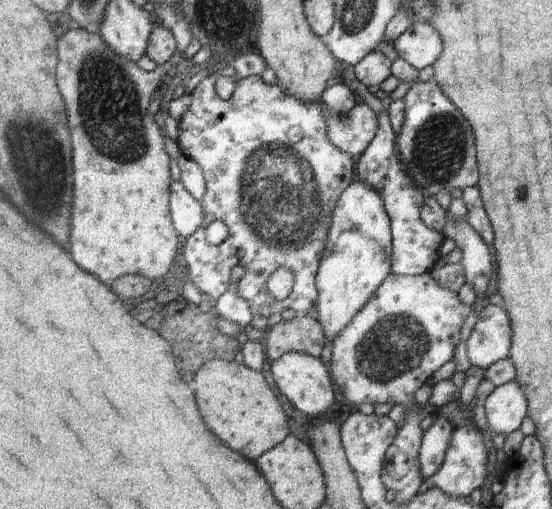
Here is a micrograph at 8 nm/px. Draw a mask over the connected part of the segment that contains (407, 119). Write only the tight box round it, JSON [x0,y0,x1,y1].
[396,79,477,196]

